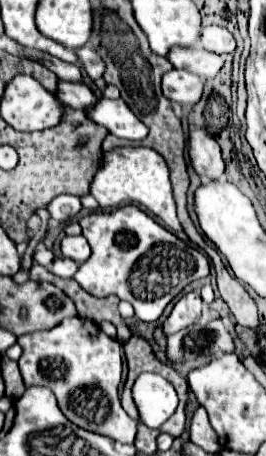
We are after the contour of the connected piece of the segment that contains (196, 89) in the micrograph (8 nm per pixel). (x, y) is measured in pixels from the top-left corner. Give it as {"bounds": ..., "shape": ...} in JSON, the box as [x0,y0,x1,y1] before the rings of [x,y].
{"bounds":[161,70,203,104],"shape":[[[171,70],[161,80],[165,98],[179,104],[195,104],[203,92],[203,80],[187,70]]]}

